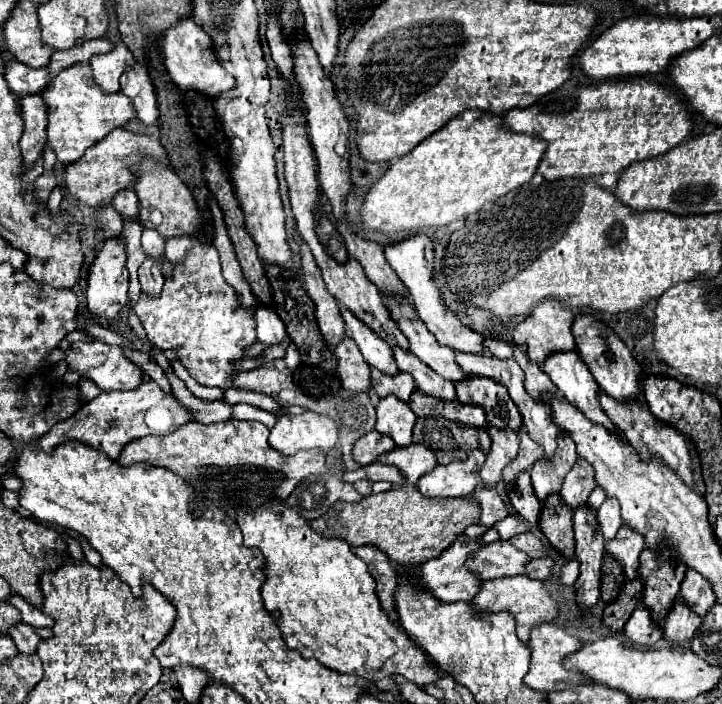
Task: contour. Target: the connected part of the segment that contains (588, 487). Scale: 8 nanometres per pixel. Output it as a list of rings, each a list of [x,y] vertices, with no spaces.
[[[578,459],[576,465],[568,471],[560,495],[572,509],[576,509],[588,501],[588,495],[592,493],[594,487],[596,487],[596,479],[592,465],[584,459]]]

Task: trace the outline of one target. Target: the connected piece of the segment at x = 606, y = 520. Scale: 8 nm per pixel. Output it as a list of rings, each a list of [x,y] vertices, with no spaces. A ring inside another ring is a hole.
[[[606,499],[602,503],[602,507],[598,509],[598,521],[600,521],[600,529],[604,533],[604,539],[606,541],[614,539],[616,531],[622,527],[622,523],[620,523],[620,505],[616,503],[616,499]]]

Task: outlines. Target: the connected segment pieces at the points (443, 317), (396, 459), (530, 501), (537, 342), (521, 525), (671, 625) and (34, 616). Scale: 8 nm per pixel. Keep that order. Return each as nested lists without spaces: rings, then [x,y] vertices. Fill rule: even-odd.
[[[426,233],[408,235],[400,243],[384,247],[384,255],[386,255],[386,261],[390,263],[390,267],[396,271],[398,279],[406,285],[418,317],[424,321],[424,325],[428,327],[428,331],[436,337],[436,341],[440,345],[446,345],[446,347],[452,347],[454,351],[464,351],[464,353],[484,353],[482,335],[478,335],[470,327],[462,325],[454,317],[454,313],[446,307],[442,293],[438,291],[438,287],[434,283],[434,243]]]
[[[412,443],[408,447],[394,447],[392,451],[380,455],[378,461],[396,465],[406,475],[406,483],[410,485],[418,483],[424,473],[432,471],[438,465],[432,451],[420,443]]]
[[[528,473],[516,475],[516,487],[512,487],[512,495],[508,497],[510,497],[512,507],[524,521],[538,525],[540,501],[536,499],[536,495],[532,495],[532,481],[528,479]]]
[[[540,303],[514,329],[514,343],[526,343],[528,357],[542,365],[552,351],[574,351],[576,343],[570,333],[574,313],[560,303]]]
[[[510,515],[510,517],[502,519],[500,523],[496,523],[496,525],[494,525],[494,529],[500,533],[500,537],[502,537],[502,539],[510,539],[510,537],[514,537],[514,535],[524,533],[524,531],[526,531],[526,523],[524,523],[522,519],[518,519],[518,517]]]
[[[676,597],[676,603],[672,603],[672,611],[668,611],[664,619],[664,639],[670,643],[680,643],[692,639],[696,627],[702,625],[702,619],[688,609],[688,605]]]
[[[12,593],[12,595],[8,597],[8,603],[10,603],[12,607],[16,607],[16,609],[20,611],[22,621],[28,623],[28,625],[32,625],[32,627],[52,627],[52,625],[54,625],[54,621],[52,621],[50,615],[44,615],[38,607],[32,607],[28,601],[24,601],[24,599],[22,599],[20,595],[16,595],[16,593]]]

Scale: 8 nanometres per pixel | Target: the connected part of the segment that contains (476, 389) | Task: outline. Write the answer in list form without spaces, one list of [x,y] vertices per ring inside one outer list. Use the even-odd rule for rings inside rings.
[[[468,375],[464,383],[456,383],[456,397],[460,403],[474,403],[486,411],[486,421],[492,427],[514,429],[522,427],[522,415],[512,403],[504,385],[480,375]]]

